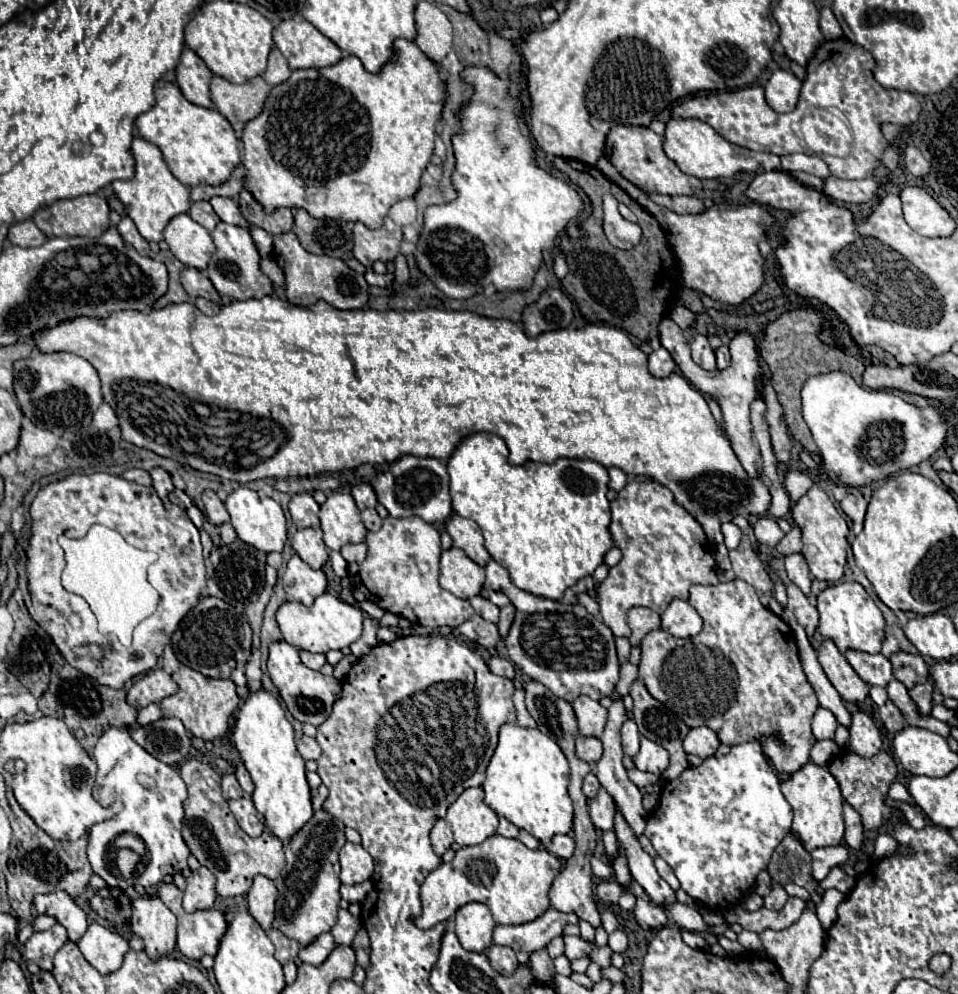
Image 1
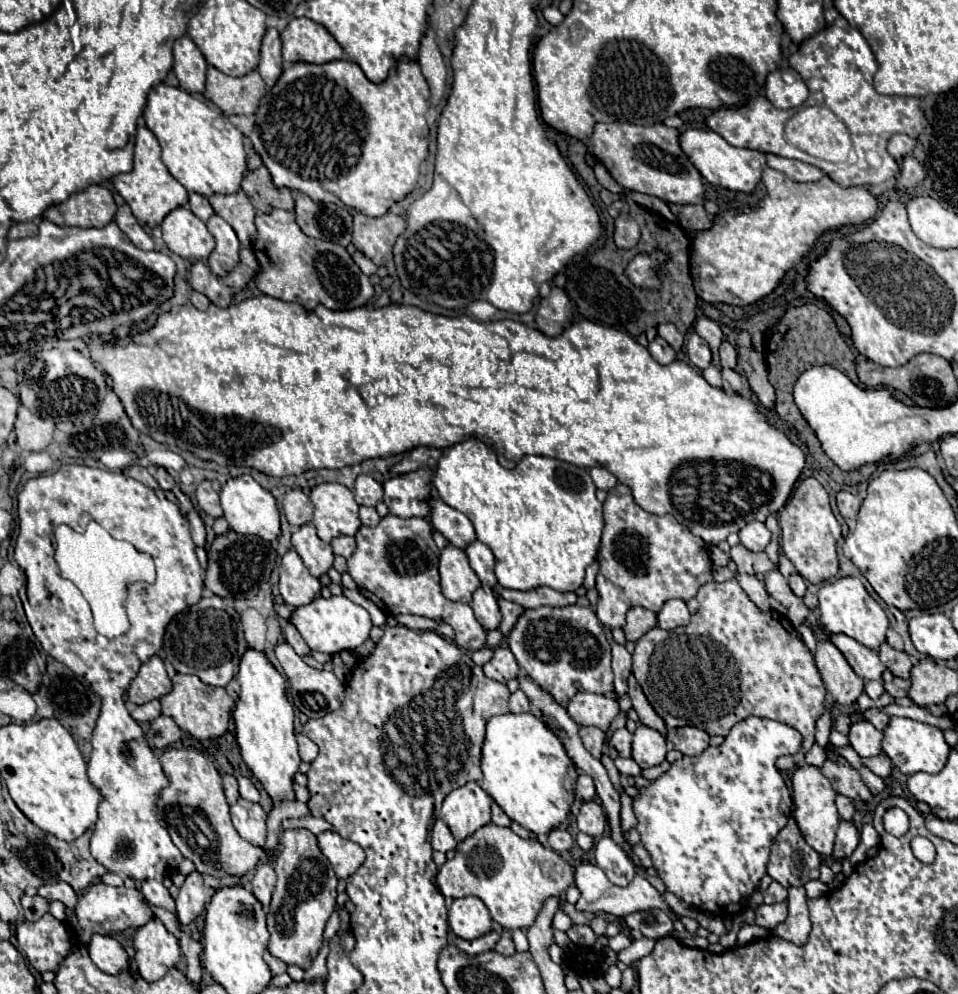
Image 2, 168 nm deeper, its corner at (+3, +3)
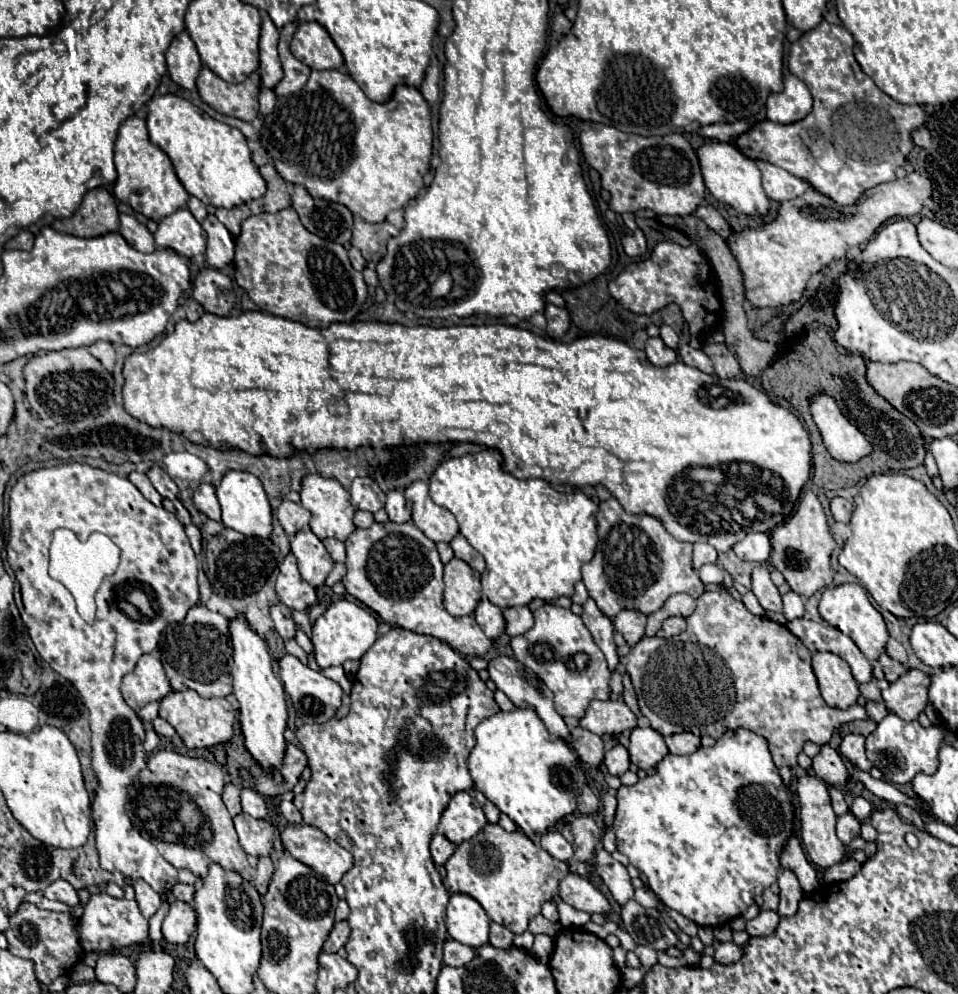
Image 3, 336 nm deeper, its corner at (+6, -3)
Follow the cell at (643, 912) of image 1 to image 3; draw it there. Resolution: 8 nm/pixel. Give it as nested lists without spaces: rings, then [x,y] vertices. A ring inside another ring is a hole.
[[[629,900],[621,908],[621,920],[623,928],[631,934],[631,938],[637,944],[655,950],[667,950],[669,946],[675,946],[679,942],[677,934],[665,924],[665,920],[657,910],[643,908],[635,900]]]

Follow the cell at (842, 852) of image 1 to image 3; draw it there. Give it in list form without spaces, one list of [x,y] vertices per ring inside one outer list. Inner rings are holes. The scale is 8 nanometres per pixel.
[[[851,812],[839,816],[839,820],[837,820],[837,836],[843,840],[843,844],[849,844],[853,838],[859,836],[859,820]]]

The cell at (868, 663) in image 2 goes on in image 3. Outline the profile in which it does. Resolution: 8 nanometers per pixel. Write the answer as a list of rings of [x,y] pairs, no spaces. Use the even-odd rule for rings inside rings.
[[[797,618],[793,622],[787,622],[787,628],[811,650],[811,652],[833,652],[841,656],[853,670],[853,678],[863,684],[873,678],[869,660],[861,654],[861,650],[855,646],[855,642],[845,636],[835,626],[825,626],[813,620]]]

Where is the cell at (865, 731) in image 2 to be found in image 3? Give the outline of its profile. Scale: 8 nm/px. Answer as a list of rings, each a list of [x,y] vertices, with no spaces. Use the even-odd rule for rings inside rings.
[[[847,734],[839,744],[839,754],[843,758],[847,758],[849,762],[853,762],[859,770],[863,770],[863,772],[871,770],[871,762],[865,756],[865,738],[863,736]]]

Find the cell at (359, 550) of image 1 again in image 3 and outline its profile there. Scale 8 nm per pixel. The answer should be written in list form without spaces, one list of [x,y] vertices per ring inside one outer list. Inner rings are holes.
[[[325,538],[323,544],[325,544],[327,552],[331,554],[331,558],[335,562],[343,562],[345,560],[345,544],[341,540],[337,540],[337,538]]]

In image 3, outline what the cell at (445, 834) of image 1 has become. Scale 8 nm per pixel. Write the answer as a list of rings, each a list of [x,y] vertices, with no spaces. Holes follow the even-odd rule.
[[[435,834],[431,840],[431,856],[435,860],[435,864],[445,864],[449,860],[449,856],[455,852],[455,844],[449,842],[443,834]]]

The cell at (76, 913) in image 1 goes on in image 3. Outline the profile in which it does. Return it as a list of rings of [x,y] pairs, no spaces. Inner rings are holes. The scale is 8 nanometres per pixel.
[[[63,878],[55,880],[55,882],[53,882],[51,886],[47,886],[41,894],[43,894],[45,898],[49,898],[49,900],[59,900],[59,902],[65,902],[65,904],[69,904],[69,906],[77,906],[77,904],[79,904],[79,898],[77,898],[75,888],[73,888],[67,880],[63,880]]]

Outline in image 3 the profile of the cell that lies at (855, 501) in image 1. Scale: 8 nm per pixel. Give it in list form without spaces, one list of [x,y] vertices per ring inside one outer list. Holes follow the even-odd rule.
[[[833,498],[831,500],[831,514],[833,514],[835,522],[849,522],[849,518],[853,514],[853,504],[845,498]]]

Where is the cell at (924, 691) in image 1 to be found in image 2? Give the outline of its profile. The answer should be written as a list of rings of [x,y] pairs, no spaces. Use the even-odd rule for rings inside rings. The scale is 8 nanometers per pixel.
[[[894,678],[892,682],[884,682],[884,688],[888,694],[892,694],[894,698],[904,698],[910,690],[910,680],[902,680],[902,678]]]

